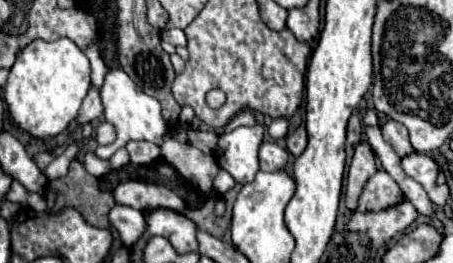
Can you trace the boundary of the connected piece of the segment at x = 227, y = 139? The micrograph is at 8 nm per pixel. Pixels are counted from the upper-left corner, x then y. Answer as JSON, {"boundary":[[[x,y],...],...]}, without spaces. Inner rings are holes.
{"boundary":[[[258,124],[252,128],[240,126],[232,132],[226,132],[218,138],[218,146],[214,152],[216,162],[236,182],[248,184],[260,170],[258,148],[262,142],[264,142],[264,128]]]}

